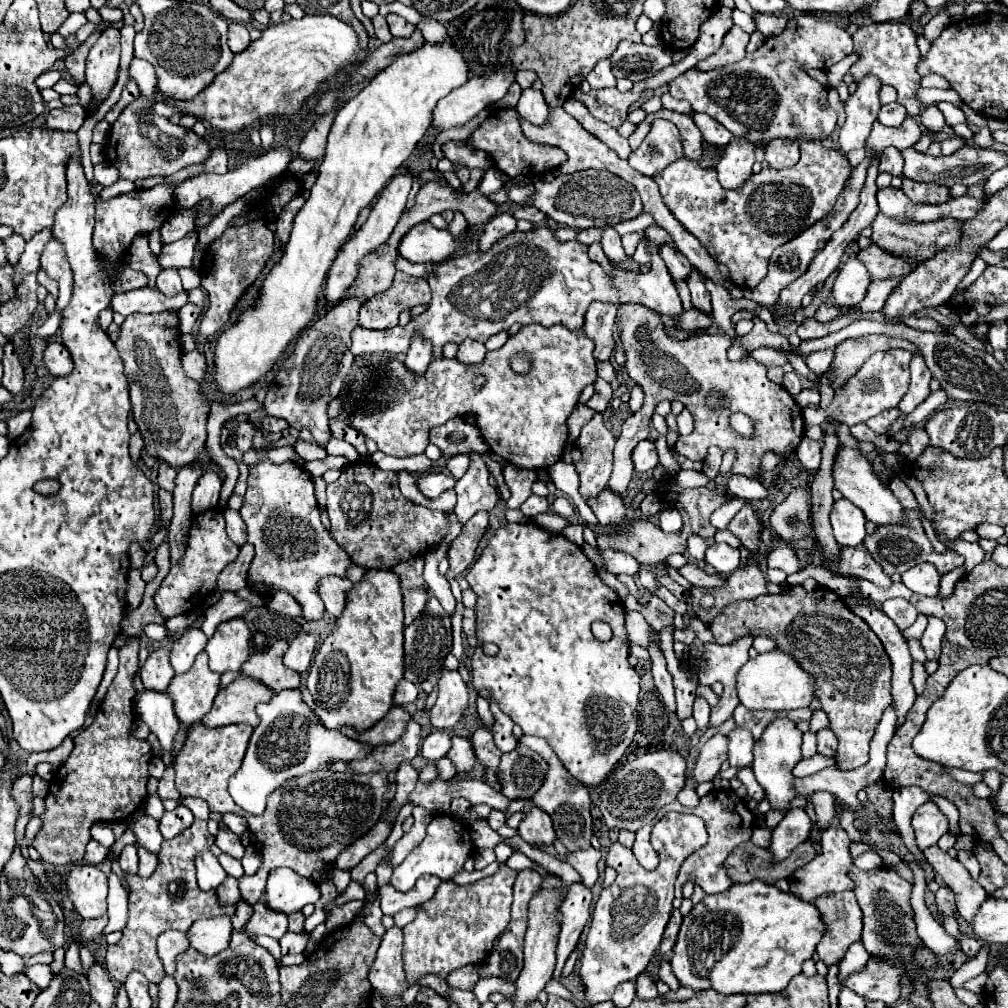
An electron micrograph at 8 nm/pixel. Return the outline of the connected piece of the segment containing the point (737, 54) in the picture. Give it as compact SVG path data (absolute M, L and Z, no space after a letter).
M734 27L726 37L722 47L710 55L708 59L700 61L696 65L698 71L712 71L712 69L720 69L726 65L732 65L736 61L742 61L746 57L746 45L748 45L748 33L744 33L740 27Z

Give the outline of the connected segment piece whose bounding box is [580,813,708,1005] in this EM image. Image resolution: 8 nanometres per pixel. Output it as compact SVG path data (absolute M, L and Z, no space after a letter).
M666 813L654 827L650 843L660 855L660 865L654 871L644 869L632 849L622 843L612 843L606 865L614 867L618 877L606 887L596 901L588 939L580 957L580 977L586 985L586 999L590 1003L602 1003L612 997L612 991L622 981L636 979L658 951L664 927L670 919L672 901L674 901L674 881L680 869L680 863L694 851L698 851L708 841L704 821L696 815L684 813Z

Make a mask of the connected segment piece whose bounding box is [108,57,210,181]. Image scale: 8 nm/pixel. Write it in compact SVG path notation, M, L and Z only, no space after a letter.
M134 57L130 63L130 75L140 87L140 97L120 113L120 117L112 125L108 139L108 145L116 153L116 167L120 171L120 177L136 181L140 177L150 175L172 175L188 165L206 161L210 157L210 147L202 137L150 111L150 105L156 95L156 79L152 65L144 63L144 59Z

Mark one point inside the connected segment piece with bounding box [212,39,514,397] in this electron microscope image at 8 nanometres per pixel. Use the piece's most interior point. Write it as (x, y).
(372, 135)

